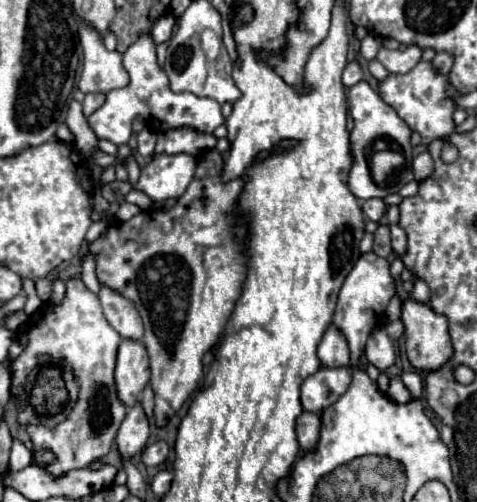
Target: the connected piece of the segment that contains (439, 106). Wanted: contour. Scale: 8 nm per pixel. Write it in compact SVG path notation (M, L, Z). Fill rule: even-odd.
M431 61L417 63L409 73L403 75L387 75L387 79L379 81L381 99L391 105L397 115L421 135L421 141L429 145L433 139L447 137L455 131L453 111L455 111L455 95L457 91L449 83L449 77L439 73L439 69Z

